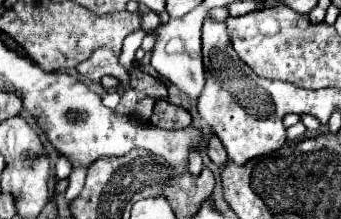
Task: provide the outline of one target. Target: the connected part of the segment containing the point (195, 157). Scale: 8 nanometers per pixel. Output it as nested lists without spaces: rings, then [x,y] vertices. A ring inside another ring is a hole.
[[[194,149],[190,151],[188,170],[192,175],[199,175],[203,169],[203,161],[200,153]]]

